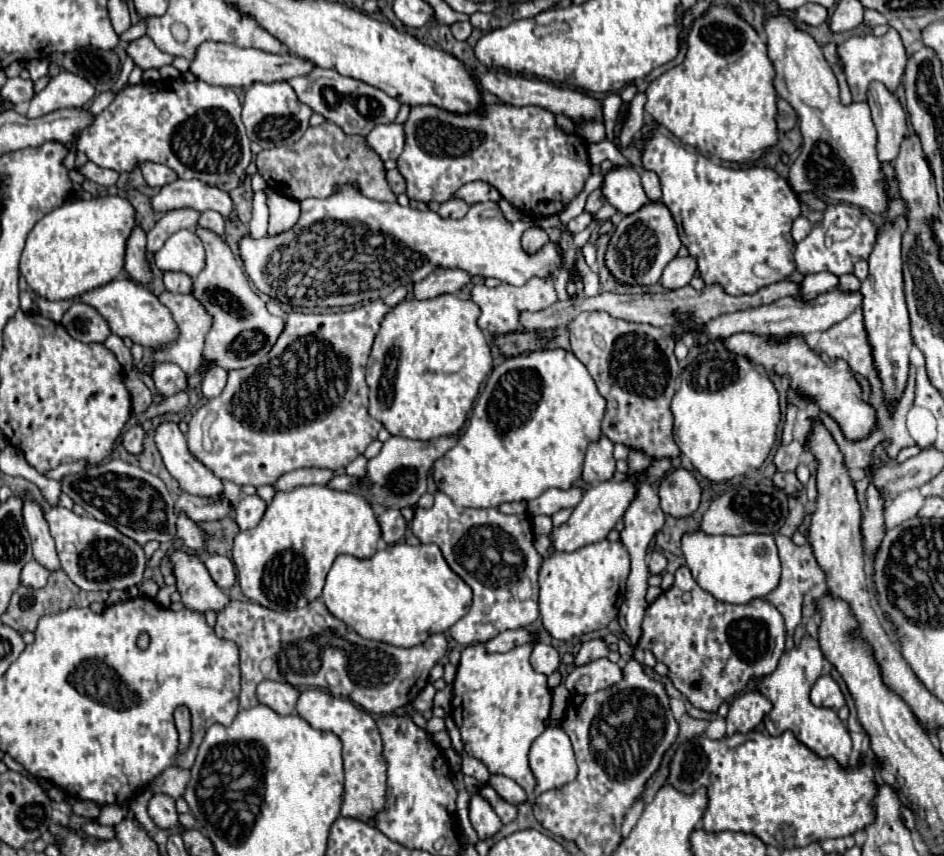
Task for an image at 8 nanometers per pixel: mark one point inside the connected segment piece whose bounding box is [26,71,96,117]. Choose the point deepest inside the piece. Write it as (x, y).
(65, 91)

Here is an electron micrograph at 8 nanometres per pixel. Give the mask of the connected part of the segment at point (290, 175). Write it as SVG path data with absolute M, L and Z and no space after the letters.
M330 121L318 127L308 127L302 139L294 145L260 151L256 167L270 189L296 201L304 201L306 197L330 197L342 185L354 185L362 195L376 201L396 201L396 195L388 189L384 177L384 163L366 145L364 137L346 135Z

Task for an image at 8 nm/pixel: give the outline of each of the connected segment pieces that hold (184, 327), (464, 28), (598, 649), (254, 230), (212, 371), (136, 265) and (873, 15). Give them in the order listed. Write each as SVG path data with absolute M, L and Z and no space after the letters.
M164 291L160 297L158 297L168 309L170 313L174 315L174 321L178 323L178 329L180 329L180 337L176 343L168 345L166 349L162 351L156 351L154 353L154 361L170 361L170 363L176 363L180 365L188 375L194 375L198 373L198 369L202 367L202 349L204 349L204 337L206 333L210 331L210 313L206 313L206 309L202 309L202 303L192 295L172 295L170 291Z
M454 23L452 27L452 35L458 39L458 41L466 41L472 33L472 25L470 23Z
M594 637L594 639L582 643L582 647L580 647L574 663L576 663L576 665L586 665L586 663L596 661L596 659L606 657L606 655L608 655L608 645L606 645L606 641L600 639L600 637Z
M266 191L254 193L254 211L252 211L252 221L248 225L250 237L258 239L258 237L266 235L268 215L270 215L270 211L268 211L268 205L266 205Z
M210 367L206 371L204 383L202 383L204 397L208 397L208 399L218 397L218 393L222 393L222 389L226 387L226 377L228 377L226 369L222 369L222 367Z
M136 225L126 241L126 263L124 269L132 275L132 279L148 283L152 279L152 273L146 263L146 233L140 225Z
M866 11L864 13L864 25L868 27L868 29L874 29L876 25L886 25L886 17L882 15L882 13L878 13L878 11Z

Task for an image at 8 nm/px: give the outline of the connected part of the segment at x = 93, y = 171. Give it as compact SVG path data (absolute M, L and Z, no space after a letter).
M88 161L88 163L80 169L80 173L84 173L86 179L90 179L90 181L94 181L94 183L98 183L98 185L104 185L104 187L116 185L116 183L118 183L118 177L120 177L116 171L102 169L102 167L94 165L92 161Z

